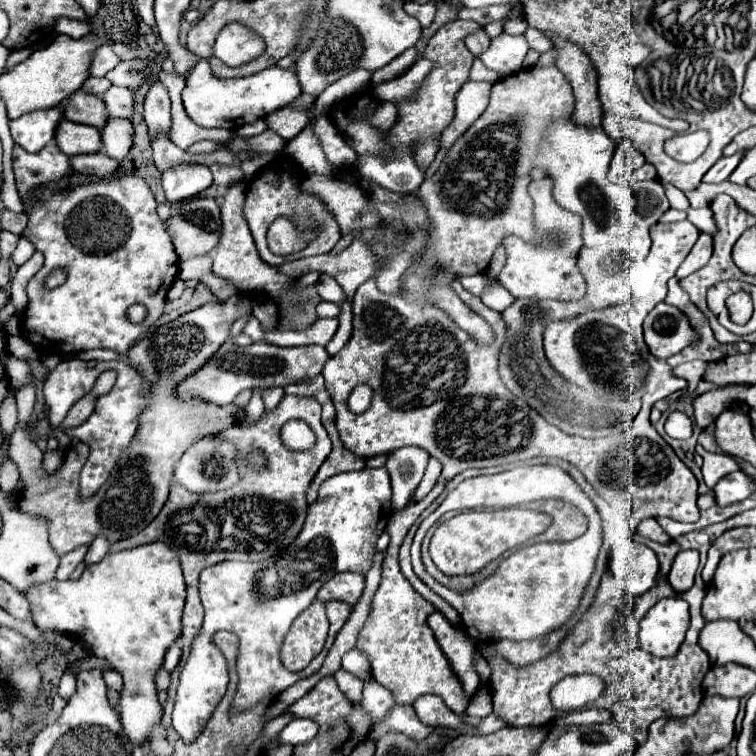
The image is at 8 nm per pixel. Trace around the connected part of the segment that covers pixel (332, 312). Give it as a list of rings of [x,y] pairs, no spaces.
[[[322,301],[322,303],[316,307],[316,311],[318,311],[318,317],[338,317],[338,315],[340,315],[340,305]]]

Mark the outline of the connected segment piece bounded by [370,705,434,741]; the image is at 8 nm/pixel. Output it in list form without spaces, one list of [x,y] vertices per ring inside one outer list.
[[[394,705],[390,713],[374,727],[370,737],[376,739],[376,737],[382,737],[384,733],[404,733],[406,737],[412,737],[414,741],[422,741],[432,731],[434,731],[432,727],[424,725],[416,717],[412,705]]]

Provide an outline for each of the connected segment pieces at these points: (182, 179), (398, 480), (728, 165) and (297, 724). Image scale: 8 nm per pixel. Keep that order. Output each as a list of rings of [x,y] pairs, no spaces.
[[[174,165],[162,175],[162,187],[170,203],[192,199],[210,185],[212,173],[208,165]]]
[[[418,447],[396,449],[388,455],[386,469],[392,479],[392,505],[394,509],[404,509],[414,489],[422,481],[422,475],[428,465],[428,451]]]
[[[734,153],[732,157],[722,157],[718,163],[714,163],[710,167],[710,171],[704,175],[702,181],[706,181],[706,183],[720,183],[720,181],[728,179],[730,173],[736,169],[736,165],[742,161],[742,157],[744,157],[744,153]]]
[[[292,719],[278,735],[280,745],[298,745],[308,743],[316,737],[318,725],[312,719]]]

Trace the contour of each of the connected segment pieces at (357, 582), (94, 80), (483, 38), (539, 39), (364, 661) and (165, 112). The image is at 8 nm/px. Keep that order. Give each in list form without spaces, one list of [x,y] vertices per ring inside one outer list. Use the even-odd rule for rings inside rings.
[[[354,572],[336,573],[318,591],[316,597],[322,597],[322,601],[332,601],[332,599],[342,599],[350,605],[354,605],[358,601],[358,597],[362,595],[362,589],[364,589],[364,577]]]
[[[88,77],[88,79],[84,81],[84,85],[82,85],[82,91],[102,97],[102,95],[104,95],[104,89],[108,89],[108,87],[110,87],[110,83],[108,83],[104,77],[100,77],[100,79],[98,79],[98,77]]]
[[[484,29],[468,35],[468,37],[466,37],[466,47],[474,53],[474,57],[480,57],[480,55],[490,47],[490,39],[488,39],[488,35],[484,33]]]
[[[528,27],[528,29],[526,29],[526,33],[524,33],[524,37],[526,37],[526,41],[528,41],[530,49],[538,51],[540,55],[552,49],[550,39],[548,39],[548,37],[546,37],[542,31],[538,31],[538,29],[534,29],[534,27]]]
[[[358,647],[350,649],[344,657],[342,657],[342,669],[346,669],[348,673],[356,675],[358,679],[368,679],[370,677],[370,665],[368,665],[368,657],[364,657],[364,653],[360,653]]]
[[[154,81],[148,89],[148,95],[144,99],[144,119],[148,125],[148,133],[154,135],[158,131],[164,131],[168,135],[170,131],[170,97],[164,85],[160,81]]]

